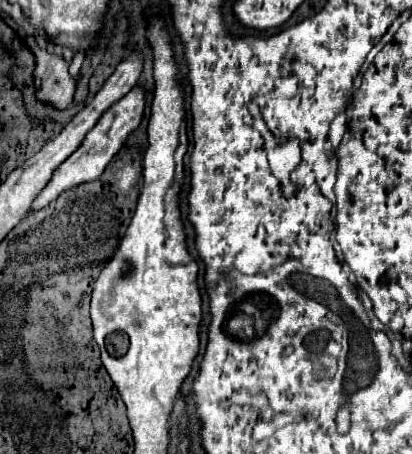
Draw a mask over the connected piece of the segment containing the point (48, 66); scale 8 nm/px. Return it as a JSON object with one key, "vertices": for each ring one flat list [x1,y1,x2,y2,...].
{"vertices":[[31,35,31,37,27,39,27,45,29,45,29,49,35,53,35,57,37,57,37,67,35,67,35,87,39,89,39,91,37,91,37,99,49,101,49,103,55,105,57,109,65,109,67,103,73,101,75,89,77,89,77,81,79,81,75,75,69,73,71,61,67,61,63,55,51,53,51,51,47,51,45,47,37,45,35,35]]}

